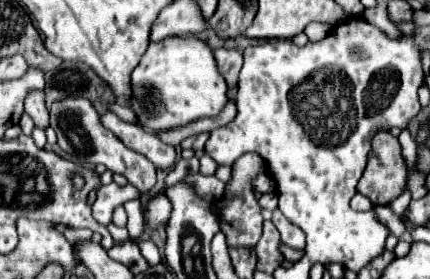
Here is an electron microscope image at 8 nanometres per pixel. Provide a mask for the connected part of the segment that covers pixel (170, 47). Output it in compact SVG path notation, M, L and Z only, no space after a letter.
M168 36L162 42L152 42L146 54L142 56L140 64L134 68L130 76L130 86L132 86L132 94L128 106L136 114L138 124L152 134L174 130L190 122L196 122L200 118L212 118L220 114L228 102L228 86L216 68L216 60L210 46L198 38L188 38L188 36Z

